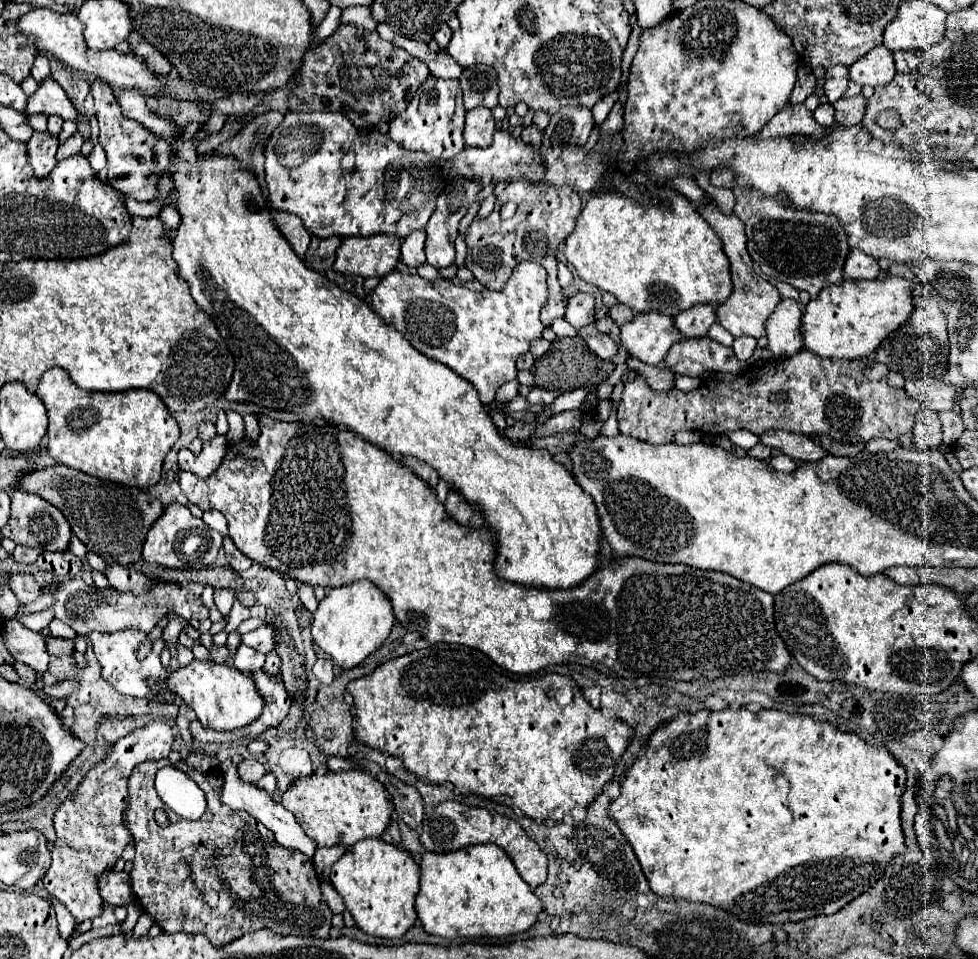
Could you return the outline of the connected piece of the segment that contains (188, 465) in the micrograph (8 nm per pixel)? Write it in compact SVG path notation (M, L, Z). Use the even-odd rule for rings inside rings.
M215 435L211 441L204 443L203 451L199 455L193 455L189 449L181 449L177 455L179 469L197 473L199 477L207 477L219 467L225 455L225 449L227 449L225 435Z

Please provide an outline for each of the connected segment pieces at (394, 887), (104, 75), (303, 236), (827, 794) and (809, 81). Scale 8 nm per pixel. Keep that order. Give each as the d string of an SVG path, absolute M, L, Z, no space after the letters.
M361 839L331 867L331 885L363 933L375 937L401 937L417 919L415 895L419 891L419 865L397 845L383 839Z
M37 7L29 13L25 13L21 19L17 19L17 29L25 37L33 37L39 53L49 53L49 55L57 57L61 63L65 63L67 67L81 71L81 73L95 75L95 77L107 81L111 87L125 87L125 89L143 87L151 95L151 91L159 85L157 75L151 73L145 67L145 63L141 59L137 59L133 53L119 55L113 49L111 51L91 51L83 39L83 23L73 13L57 13L47 7Z
M273 211L273 221L277 223L279 231L287 237L287 241L291 243L291 247L295 249L295 253L303 259L305 251L309 247L309 233L303 227L303 221L297 215L285 213L285 211Z
M745 707L725 711L699 709L695 713L679 713L673 721L669 721L665 727L657 729L651 735L649 743L627 771L627 779L621 785L621 795L609 805L609 817L621 827L621 831L633 845L633 851L641 863L641 869L653 893L697 903L709 903L729 911L731 915L747 923L777 925L837 913L855 897L871 889L879 881L879 877L883 877L885 865L889 865L889 861L893 861L895 855L901 855L905 851L905 837L901 829L903 789L905 767L885 747L871 747L859 735L839 731L827 721L813 721L805 715L787 715L775 709L761 709L757 713L751 713Z
M803 63L797 69L797 83L795 83L795 89L793 89L789 101L791 103L803 103L813 91L815 91L815 75L813 75L813 69Z

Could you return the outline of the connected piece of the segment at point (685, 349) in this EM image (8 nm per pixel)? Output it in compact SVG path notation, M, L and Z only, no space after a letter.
M695 337L675 343L665 361L667 369L689 377L699 377L707 371L727 371L737 375L745 369L745 363L739 363L729 347L709 337Z

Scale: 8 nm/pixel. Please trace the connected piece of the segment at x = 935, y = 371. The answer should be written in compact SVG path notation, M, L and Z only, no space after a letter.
M929 295L917 297L913 313L905 325L893 331L875 351L875 359L887 365L891 371L901 373L905 379L913 377L939 377L943 379L947 371L947 355L949 355L949 341L947 341L947 321L941 309L937 307L935 299Z

